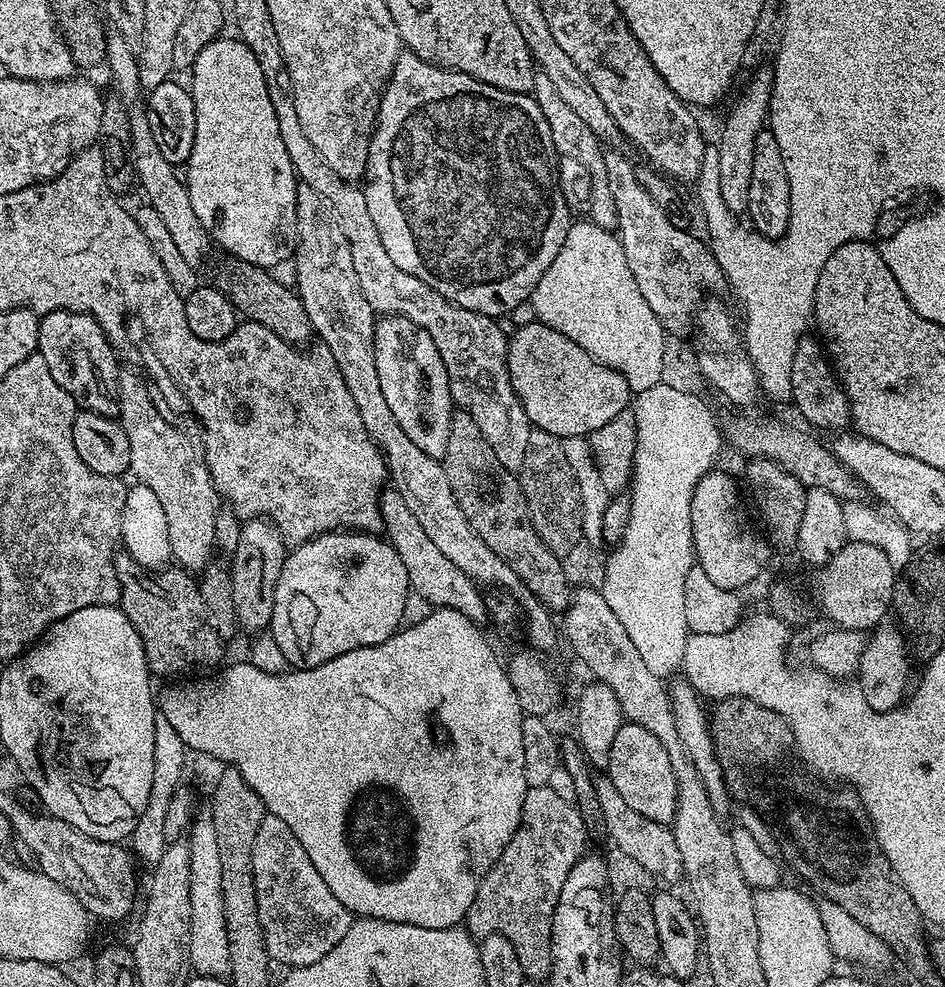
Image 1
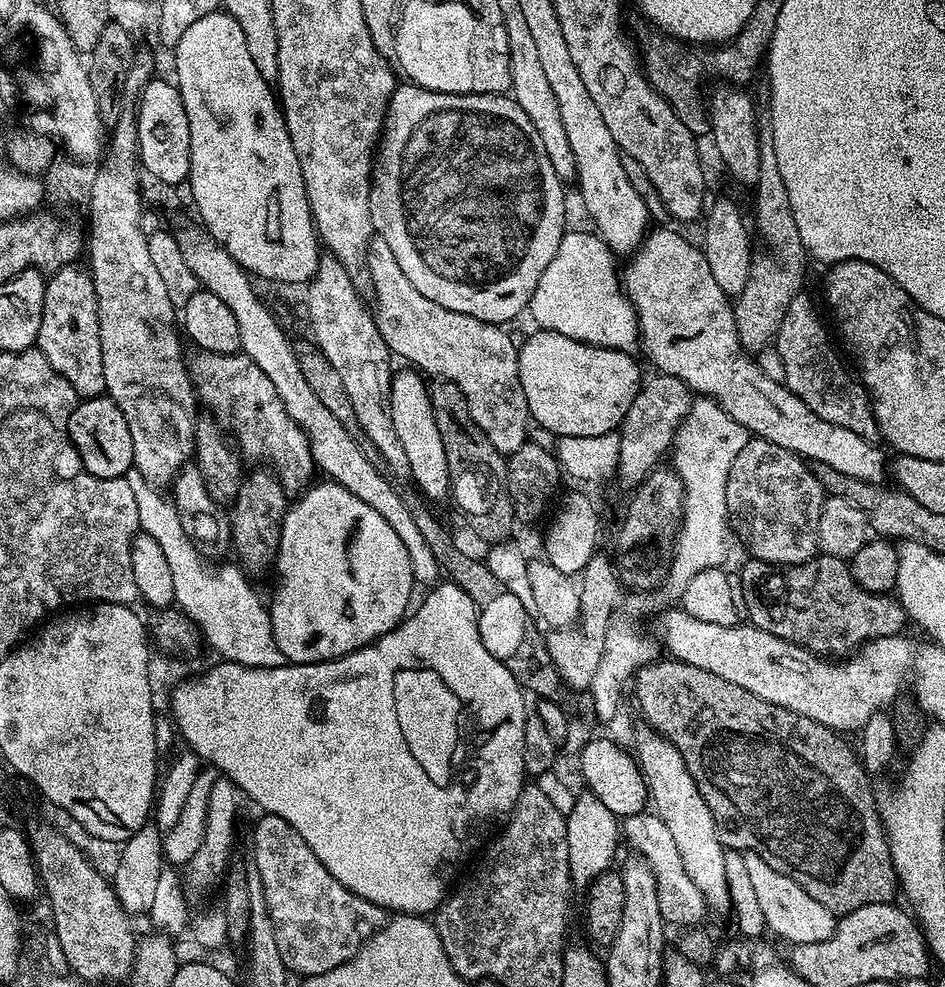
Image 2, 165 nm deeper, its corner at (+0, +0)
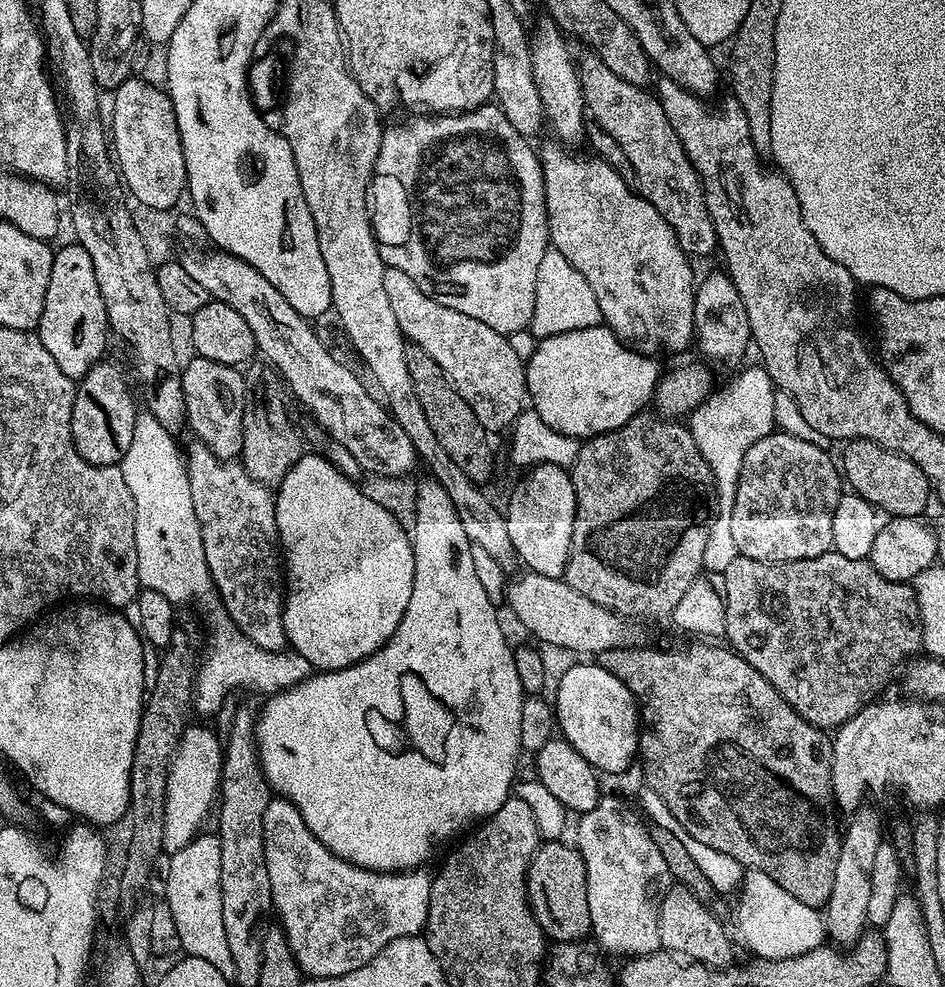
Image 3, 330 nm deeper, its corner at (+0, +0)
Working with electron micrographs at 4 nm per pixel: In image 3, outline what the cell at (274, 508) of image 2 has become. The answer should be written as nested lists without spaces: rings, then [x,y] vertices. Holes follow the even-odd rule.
[[[267,362],[256,363],[249,363],[246,368],[246,411],[239,459],[250,478],[272,490],[282,478],[286,478],[290,466],[294,466],[294,462],[305,455],[306,448],[291,414],[288,413],[289,397],[280,373]]]

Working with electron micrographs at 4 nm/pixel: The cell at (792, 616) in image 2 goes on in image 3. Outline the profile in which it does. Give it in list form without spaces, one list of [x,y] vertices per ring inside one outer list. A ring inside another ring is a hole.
[[[835,550],[822,554],[818,558],[791,560],[781,564],[771,564],[765,560],[755,560],[754,558],[746,558],[737,554],[734,562],[730,562],[730,566],[726,566],[726,570],[722,574],[722,580],[724,580],[724,584],[722,583],[722,595],[724,598],[724,609],[726,610],[724,636],[727,643],[731,645],[738,655],[748,660],[750,666],[754,670],[758,670],[758,674],[762,674],[762,678],[766,678],[766,682],[770,682],[770,686],[774,686],[774,690],[778,690],[778,694],[782,694],[782,698],[786,703],[803,720],[810,722],[815,728],[835,730],[850,718],[854,718],[854,714],[861,712],[867,704],[873,703],[881,695],[879,692],[891,682],[892,675],[896,672],[896,667],[898,667],[898,672],[898,669],[905,661],[915,657],[921,651],[924,643],[922,614],[918,606],[915,587],[911,583],[890,582],[886,578],[882,578],[882,574],[878,574],[878,570],[874,570],[874,566],[868,560],[846,558],[842,554],[835,552]]]

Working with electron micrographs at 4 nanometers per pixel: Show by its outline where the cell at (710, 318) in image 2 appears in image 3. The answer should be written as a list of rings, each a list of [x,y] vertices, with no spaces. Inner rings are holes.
[[[551,143],[546,145],[544,149],[541,147],[538,152],[540,165],[544,171],[544,193],[546,194],[546,210],[548,211],[548,238],[551,247],[556,248],[558,254],[562,254],[562,258],[566,258],[566,262],[570,262],[570,266],[574,266],[574,270],[578,270],[578,274],[582,274],[582,278],[586,278],[590,290],[594,290],[594,298],[598,298],[601,321],[625,342],[631,341],[631,336],[637,336],[638,339],[645,340],[650,347],[664,347],[668,352],[684,352],[688,347],[693,347],[696,334],[694,302],[696,301],[698,280],[697,277],[692,277],[693,261],[688,253],[682,250],[682,246],[678,246],[678,238],[671,226],[666,222],[666,218],[662,218],[662,214],[658,214],[658,210],[649,200],[645,200],[643,196],[633,191],[630,185],[604,160],[593,158],[591,155],[588,155],[589,157],[575,156],[572,153],[575,151],[569,150],[563,143]]]

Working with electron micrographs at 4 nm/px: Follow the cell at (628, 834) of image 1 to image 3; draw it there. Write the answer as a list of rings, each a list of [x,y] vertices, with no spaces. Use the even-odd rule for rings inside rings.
[[[673,886],[668,889],[668,893],[662,898],[660,909],[658,910],[658,934],[660,935],[661,949],[675,952],[681,958],[698,964],[708,964],[711,968],[722,968],[733,963],[732,944],[728,941],[728,936],[724,933],[724,928],[720,925],[720,920],[714,913],[708,910],[709,905],[700,901],[683,886]]]

